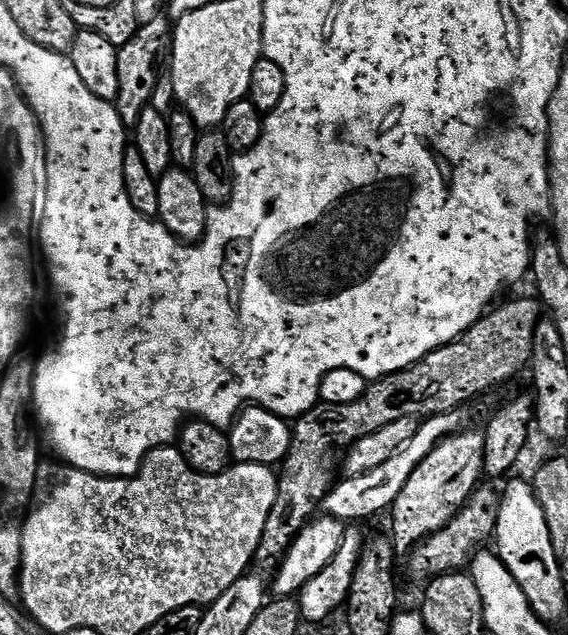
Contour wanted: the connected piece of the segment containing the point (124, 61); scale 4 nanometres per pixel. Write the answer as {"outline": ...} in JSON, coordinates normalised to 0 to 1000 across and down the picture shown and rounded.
{"outline":[[[283,27],[262,36],[245,38],[236,58],[229,58],[229,65],[222,65],[222,71],[208,79],[210,131],[201,167],[220,202],[238,203],[243,184],[250,184],[255,172],[266,167],[273,135],[278,134],[283,117],[298,98],[306,43],[301,35],[294,36],[292,30]]]}

